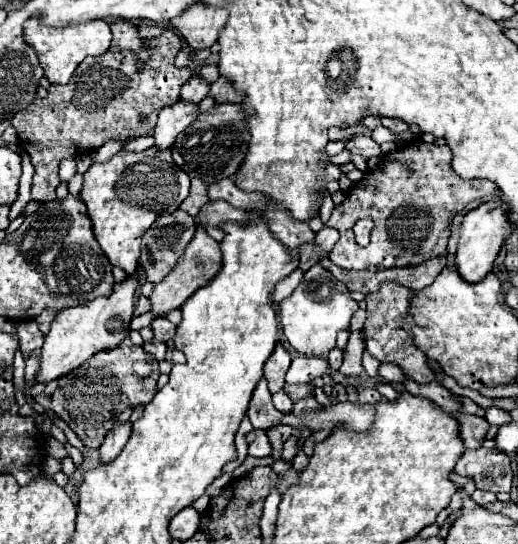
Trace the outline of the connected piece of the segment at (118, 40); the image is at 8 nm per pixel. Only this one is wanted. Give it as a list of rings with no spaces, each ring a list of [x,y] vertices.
[[[117,21],[111,23],[111,31],[113,31],[113,41],[111,41],[111,51],[137,51],[139,57],[145,61],[147,59],[147,51],[137,35],[137,29],[133,23],[129,21]]]

